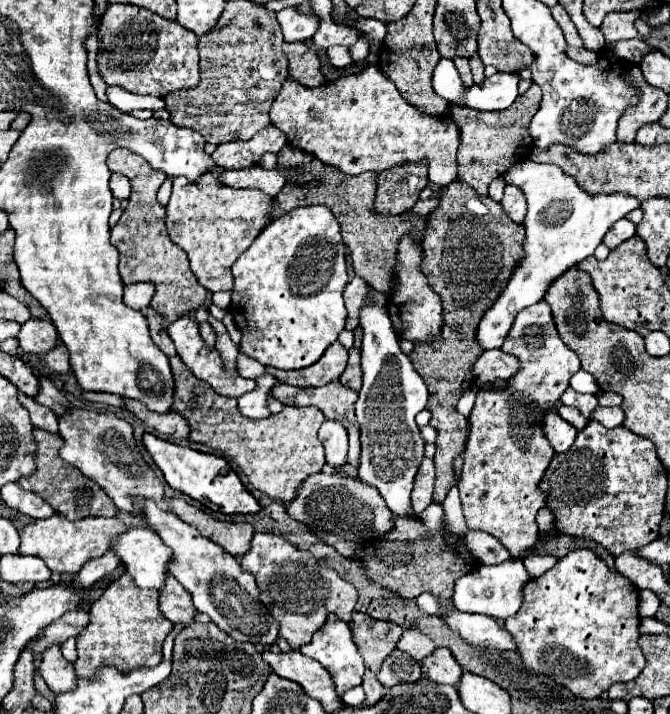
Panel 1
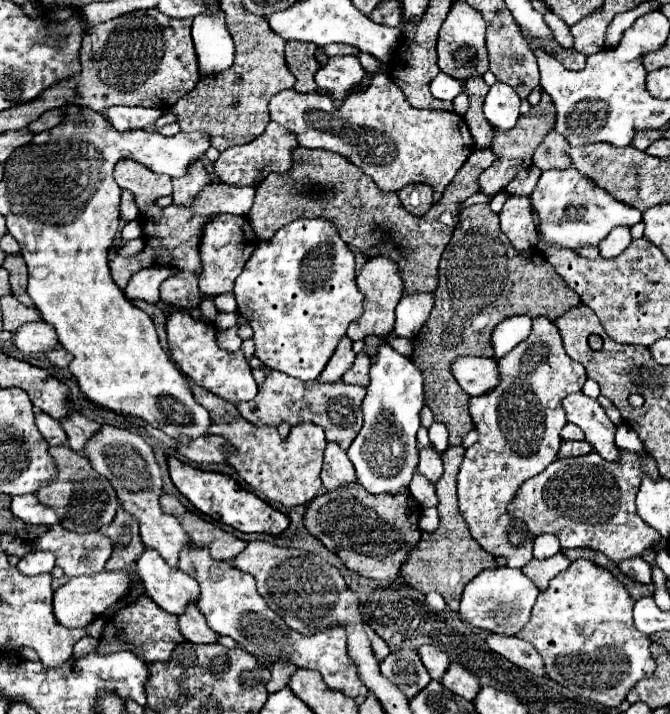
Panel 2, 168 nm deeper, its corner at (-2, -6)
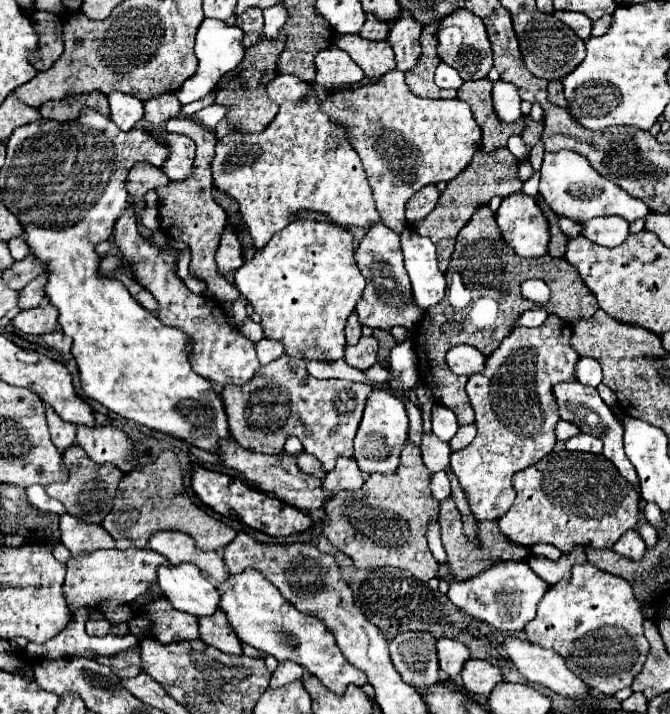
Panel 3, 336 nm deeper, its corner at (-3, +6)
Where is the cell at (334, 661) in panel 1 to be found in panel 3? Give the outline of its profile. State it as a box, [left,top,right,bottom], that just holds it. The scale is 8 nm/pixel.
[217,568,367,694]

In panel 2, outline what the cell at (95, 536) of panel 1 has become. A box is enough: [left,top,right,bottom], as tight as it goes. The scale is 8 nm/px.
[34,524,114,578]

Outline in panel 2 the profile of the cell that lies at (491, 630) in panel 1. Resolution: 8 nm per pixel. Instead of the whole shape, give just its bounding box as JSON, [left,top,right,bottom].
[488,634,546,678]

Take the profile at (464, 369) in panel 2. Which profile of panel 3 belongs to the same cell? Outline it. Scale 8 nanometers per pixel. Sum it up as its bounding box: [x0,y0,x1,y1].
[447,344,485,376]

